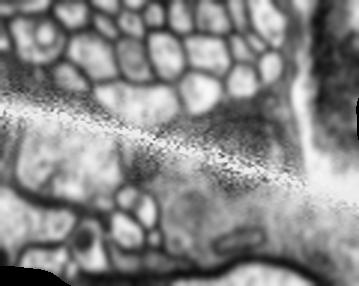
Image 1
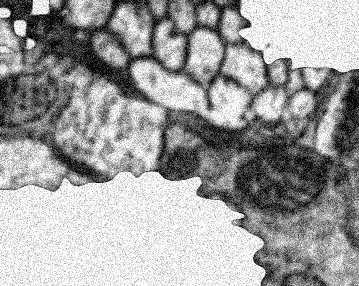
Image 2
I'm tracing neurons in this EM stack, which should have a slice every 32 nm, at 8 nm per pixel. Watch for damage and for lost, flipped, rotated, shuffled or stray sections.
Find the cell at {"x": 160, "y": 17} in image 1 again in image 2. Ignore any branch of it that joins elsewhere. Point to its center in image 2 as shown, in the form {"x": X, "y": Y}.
{"x": 208, "y": 16}

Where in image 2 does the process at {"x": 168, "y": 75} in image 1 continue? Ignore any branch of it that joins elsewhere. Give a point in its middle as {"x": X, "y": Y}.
{"x": 205, "y": 49}

